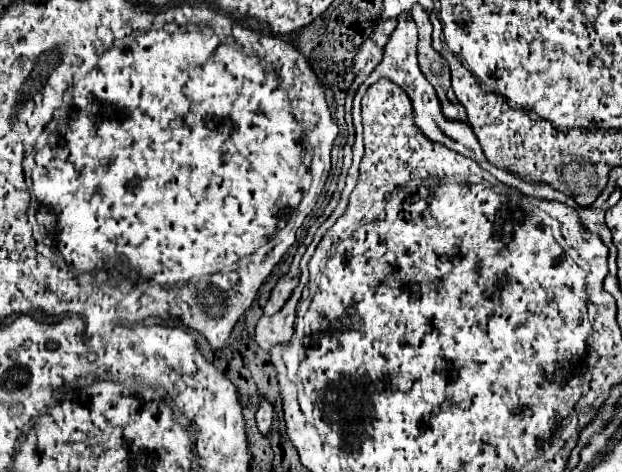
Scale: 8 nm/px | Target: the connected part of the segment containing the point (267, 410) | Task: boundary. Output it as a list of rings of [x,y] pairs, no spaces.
[[[264,398],[264,400],[260,402],[258,412],[256,412],[256,424],[258,424],[260,432],[268,434],[268,430],[270,430],[270,422],[272,422],[272,416],[274,416],[274,406],[272,406],[272,402],[270,402],[268,398]]]

